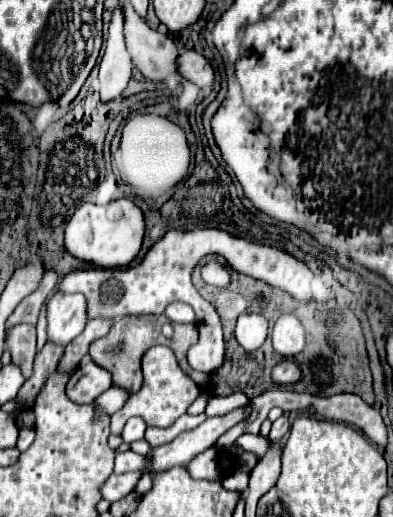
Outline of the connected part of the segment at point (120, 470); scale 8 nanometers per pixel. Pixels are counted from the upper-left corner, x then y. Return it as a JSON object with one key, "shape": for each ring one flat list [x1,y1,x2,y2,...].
{"shape":[[131,450,127,452,119,452,117,460,115,460,115,472,117,474,125,474,125,472,149,472,151,470,151,458,143,456,143,454,135,454]]}

